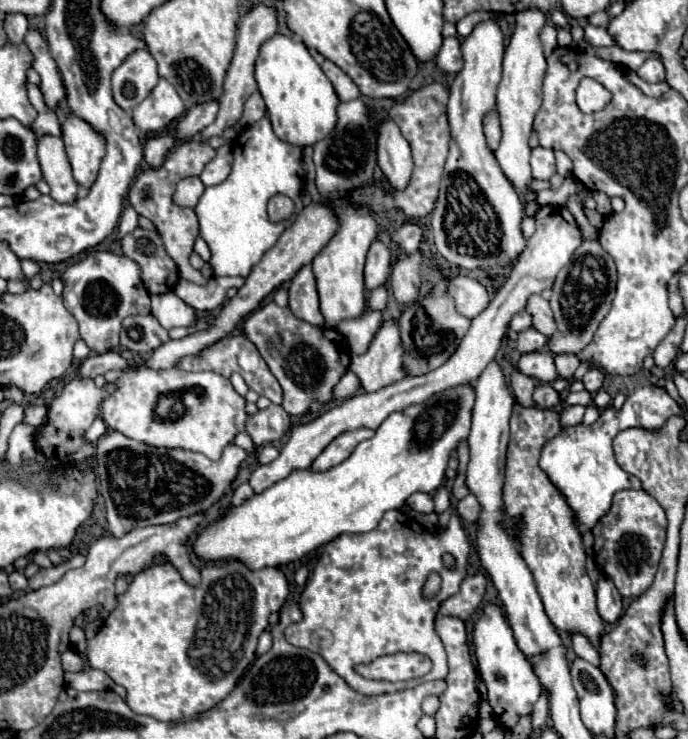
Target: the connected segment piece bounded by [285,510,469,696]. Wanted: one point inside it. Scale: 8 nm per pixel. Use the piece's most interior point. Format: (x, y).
(364, 601)

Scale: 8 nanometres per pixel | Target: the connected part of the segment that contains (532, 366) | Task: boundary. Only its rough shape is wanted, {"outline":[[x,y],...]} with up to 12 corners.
{"outline":[[553,354],[519,358],[519,372],[539,382],[559,378]]}

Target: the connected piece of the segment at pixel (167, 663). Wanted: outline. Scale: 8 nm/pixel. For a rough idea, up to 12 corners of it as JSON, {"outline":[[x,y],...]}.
{"outline":[[277,566],[131,578],[87,642],[135,714],[225,700],[289,596]]}

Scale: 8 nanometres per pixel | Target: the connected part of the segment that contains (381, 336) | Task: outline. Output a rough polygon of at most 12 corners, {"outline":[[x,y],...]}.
{"outline":[[383,322],[349,366],[365,392],[405,378],[397,322]]}

